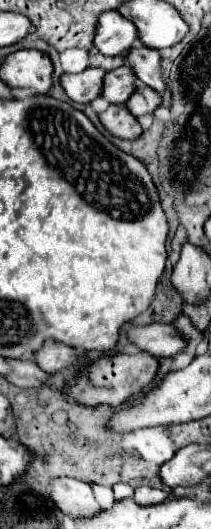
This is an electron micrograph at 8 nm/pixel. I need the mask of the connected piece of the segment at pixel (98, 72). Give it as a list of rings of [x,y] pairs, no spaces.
[[[87,68],[79,74],[63,74],[61,76],[61,86],[65,88],[65,94],[73,102],[89,104],[91,100],[101,96],[105,74],[107,72],[101,70],[101,68]]]

